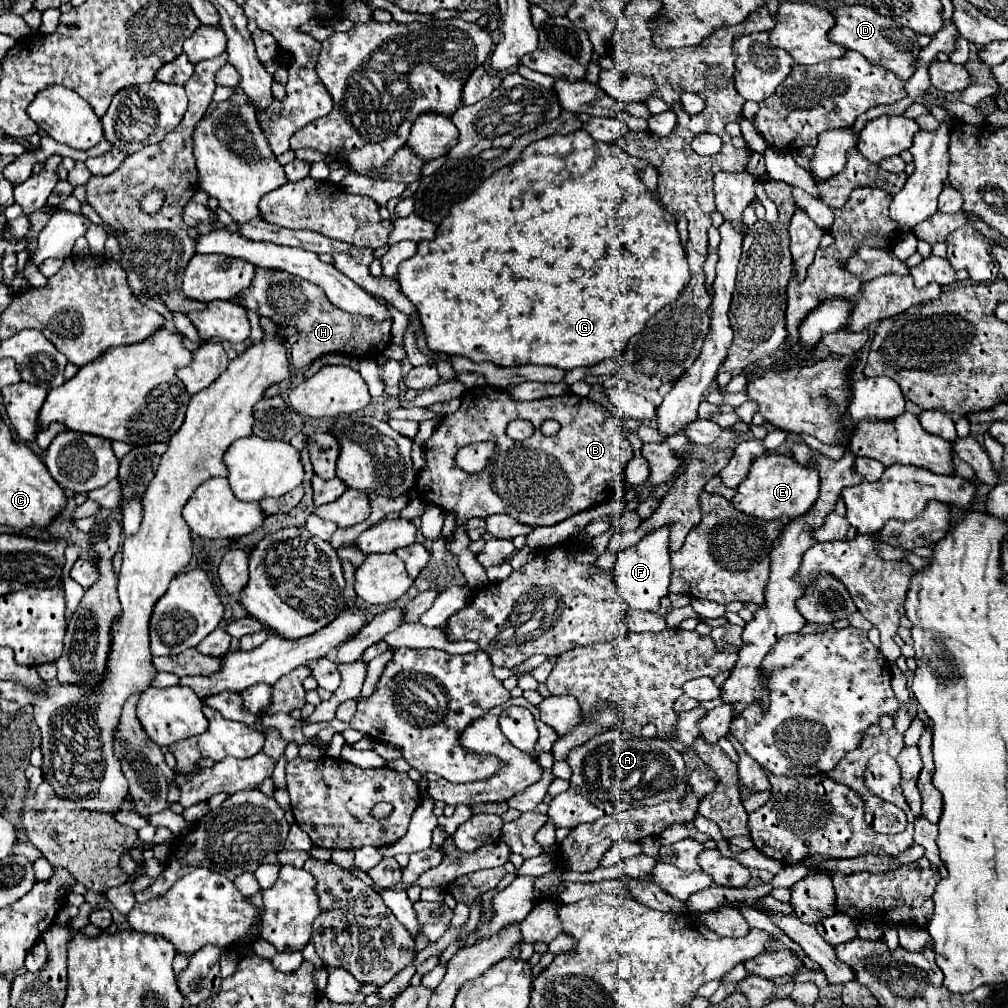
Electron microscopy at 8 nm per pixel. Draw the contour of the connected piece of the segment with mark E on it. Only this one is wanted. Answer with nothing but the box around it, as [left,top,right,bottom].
[732,453,820,523]

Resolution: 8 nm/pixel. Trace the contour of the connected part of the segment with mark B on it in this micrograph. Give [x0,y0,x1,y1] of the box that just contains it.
[416,385,634,591]

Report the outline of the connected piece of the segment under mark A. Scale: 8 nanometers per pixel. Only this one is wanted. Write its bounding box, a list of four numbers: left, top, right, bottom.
[548,731,686,829]

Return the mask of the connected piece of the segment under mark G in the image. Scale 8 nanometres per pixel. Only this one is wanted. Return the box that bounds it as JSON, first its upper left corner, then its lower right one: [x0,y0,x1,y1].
[398,129,690,369]

